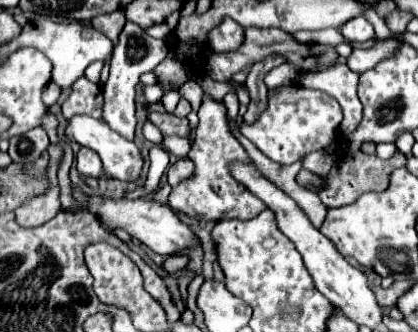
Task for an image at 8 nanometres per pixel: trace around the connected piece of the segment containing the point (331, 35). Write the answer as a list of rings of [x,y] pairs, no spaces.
[[[324,29],[320,31],[300,31],[294,33],[293,36],[297,41],[304,43],[318,43],[318,44],[329,44],[336,46],[337,44],[345,41],[337,29]]]

